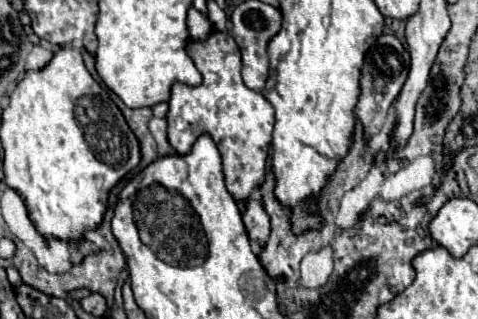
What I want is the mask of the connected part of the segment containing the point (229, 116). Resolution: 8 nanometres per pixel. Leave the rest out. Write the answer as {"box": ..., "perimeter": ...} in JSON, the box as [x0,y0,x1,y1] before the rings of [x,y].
{"box":[168,29,274,201],"perimeter":[[[212,29],[208,39],[190,41],[186,47],[194,65],[202,73],[202,83],[190,87],[186,83],[174,83],[170,93],[168,111],[168,141],[176,153],[184,155],[190,151],[198,135],[208,133],[220,155],[226,175],[226,187],[236,201],[248,199],[254,187],[264,181],[264,169],[274,127],[274,107],[262,93],[248,89],[242,81],[240,49],[228,31]]]}

